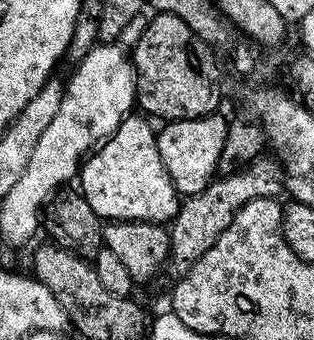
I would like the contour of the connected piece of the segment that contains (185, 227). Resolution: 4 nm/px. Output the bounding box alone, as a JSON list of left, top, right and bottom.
[167,156,283,280]

